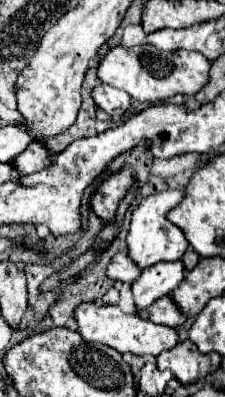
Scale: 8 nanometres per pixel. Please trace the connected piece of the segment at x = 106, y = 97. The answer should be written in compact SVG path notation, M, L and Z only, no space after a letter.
M99 84L99 86L93 88L93 100L95 100L95 104L97 104L103 112L107 112L107 114L113 116L113 118L115 118L115 116L123 116L123 114L127 112L129 104L131 104L129 94L125 94L125 92L119 90L119 88L103 86L103 84Z

